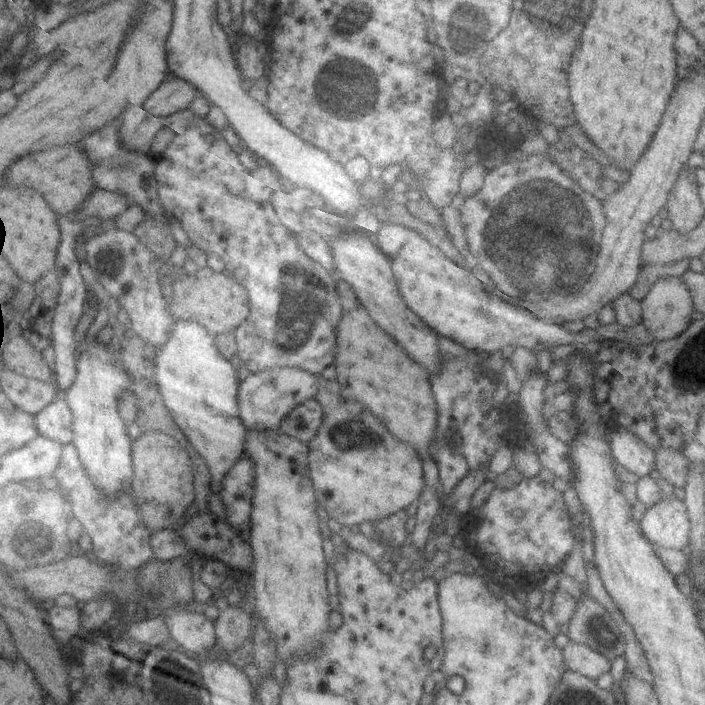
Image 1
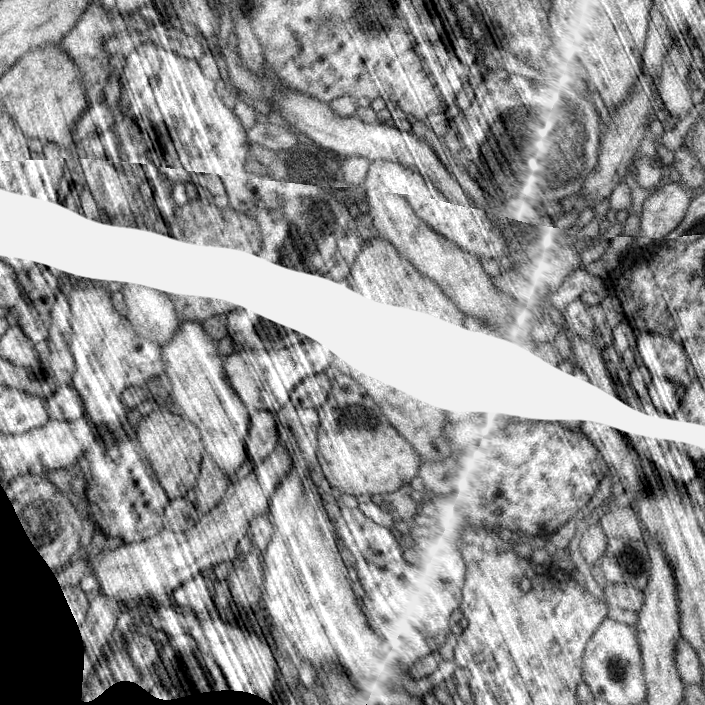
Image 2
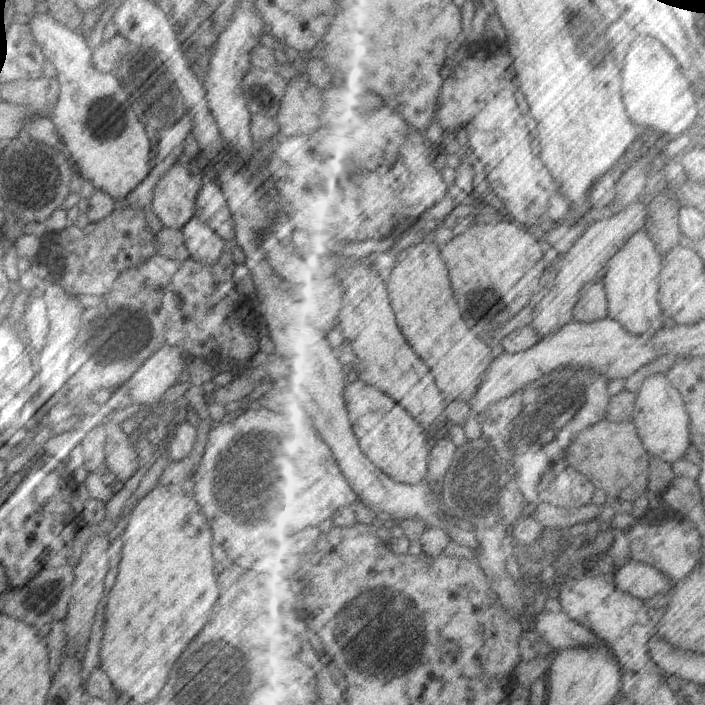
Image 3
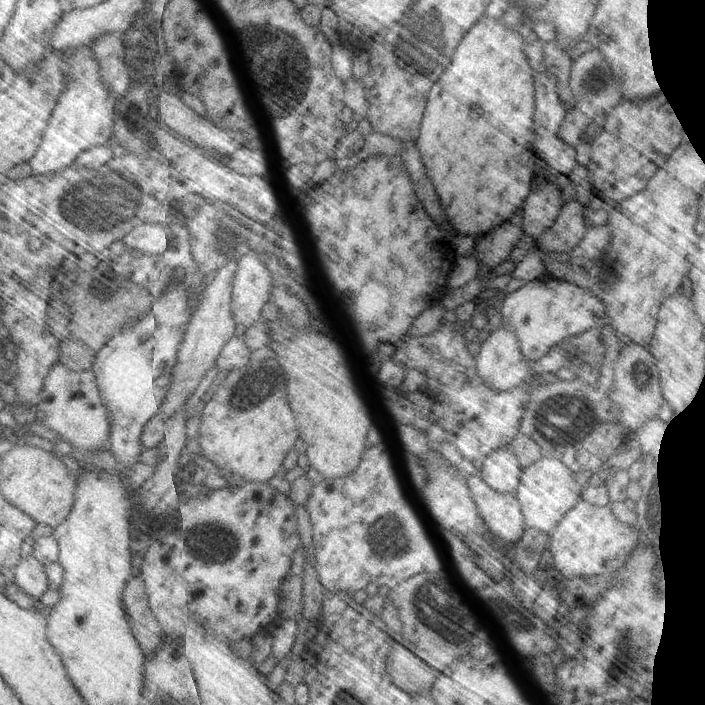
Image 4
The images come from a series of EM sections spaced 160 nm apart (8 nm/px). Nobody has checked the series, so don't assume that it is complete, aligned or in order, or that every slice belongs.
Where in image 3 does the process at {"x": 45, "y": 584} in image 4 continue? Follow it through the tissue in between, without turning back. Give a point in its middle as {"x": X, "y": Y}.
{"x": 698, "y": 165}

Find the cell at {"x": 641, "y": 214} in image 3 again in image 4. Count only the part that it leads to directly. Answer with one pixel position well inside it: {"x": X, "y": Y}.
{"x": 211, "y": 326}

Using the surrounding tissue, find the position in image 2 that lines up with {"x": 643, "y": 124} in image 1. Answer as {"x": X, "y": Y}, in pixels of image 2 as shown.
{"x": 631, "y": 30}

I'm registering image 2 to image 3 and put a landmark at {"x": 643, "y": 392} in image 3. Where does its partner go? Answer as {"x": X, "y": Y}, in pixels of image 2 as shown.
{"x": 190, "y": 347}

